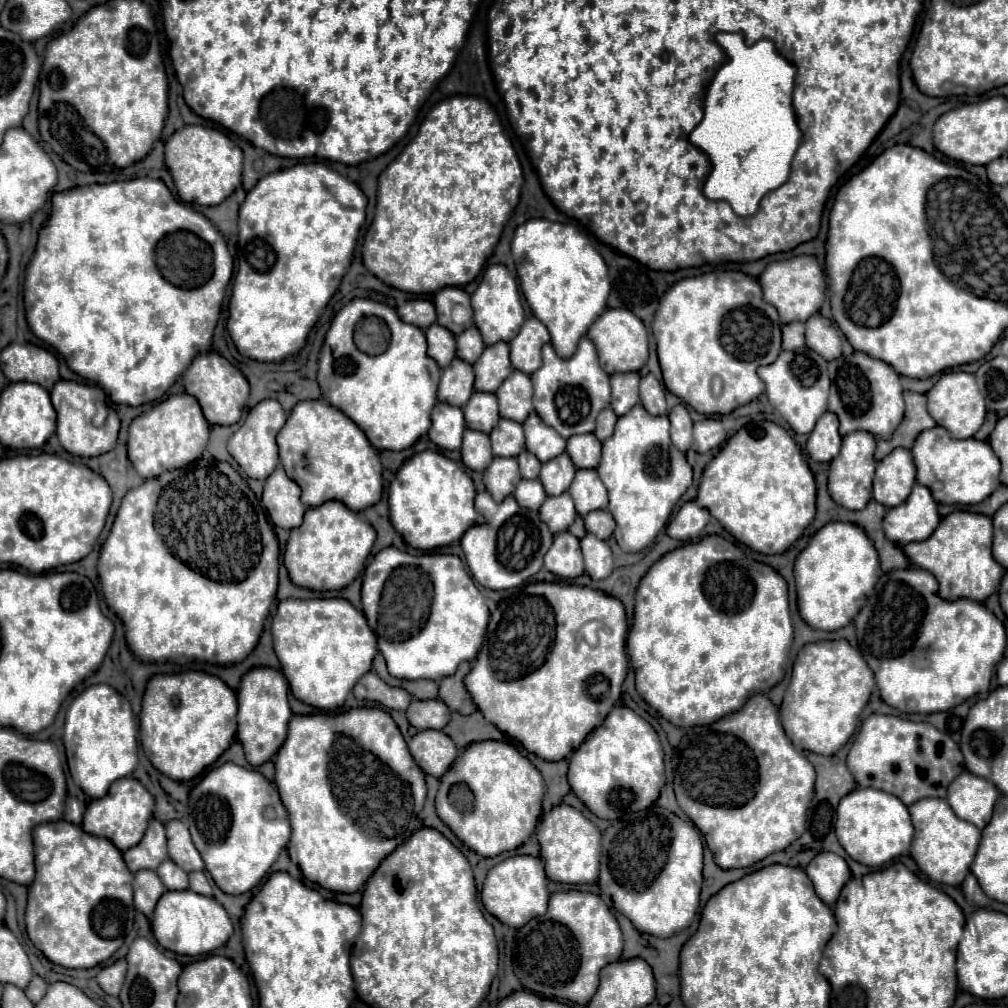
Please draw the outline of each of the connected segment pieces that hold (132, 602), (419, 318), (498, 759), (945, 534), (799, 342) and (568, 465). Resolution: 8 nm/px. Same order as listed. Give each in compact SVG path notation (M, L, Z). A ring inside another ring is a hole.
M200 458L198 462L192 464L192 470L168 470L168 472L160 474L158 478L150 478L142 486L128 490L126 496L122 498L122 504L118 508L112 530L100 550L98 576L100 576L104 600L122 618L124 628L126 628L126 642L128 642L130 650L134 652L134 656L140 658L142 662L172 660L172 662L182 664L184 660L202 660L202 662L210 662L210 664L230 666L230 664L242 662L254 650L254 646L260 638L264 620L270 612L270 604L272 604L272 600L276 596L276 588L278 588L280 548L278 548L276 534L272 530L272 526L268 524L268 518L266 518L260 502L256 500L254 492L248 488L246 480L228 462L224 462L224 464L226 464L226 472L220 468L218 462Z
M422 298L404 302L404 304L398 308L398 314L400 314L400 318L402 318L404 322L410 322L410 324L414 324L414 326L420 326L422 330L436 322L436 310L434 310L432 302L430 302L430 300L422 300Z
M484 740L484 742L474 742L466 750L462 750L462 754L456 758L450 770L440 778L440 790L436 796L436 812L468 848L472 848L480 856L498 856L502 852L518 848L534 832L540 810L542 810L542 796L544 796L542 774L526 756L522 756L508 742ZM454 784L466 784L472 790L474 808L468 808L462 802L450 802L450 788Z
M956 510L940 520L940 526L928 540L910 542L904 546L908 560L932 572L940 582L940 596L944 600L970 598L984 602L992 592L996 592L1004 568L992 558L992 520L984 514L974 514L966 510Z
M790 322L782 326L782 350L796 350L804 346L804 324Z
M560 454L558 458L544 462L542 470L540 470L540 482L546 490L546 494L556 496L568 490L568 486L572 484L572 478L576 474L576 466L574 462L568 458L568 454Z

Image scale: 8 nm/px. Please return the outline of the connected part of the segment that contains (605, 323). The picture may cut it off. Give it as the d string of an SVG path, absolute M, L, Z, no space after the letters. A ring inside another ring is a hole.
M608 308L588 330L588 338L594 342L600 366L604 372L638 372L648 360L648 332L642 320L624 308Z

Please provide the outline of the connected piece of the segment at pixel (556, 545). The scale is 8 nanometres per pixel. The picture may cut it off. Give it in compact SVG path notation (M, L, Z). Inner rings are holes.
M570 532L558 534L552 542L552 550L544 556L544 568L560 578L580 576L584 572L580 540Z

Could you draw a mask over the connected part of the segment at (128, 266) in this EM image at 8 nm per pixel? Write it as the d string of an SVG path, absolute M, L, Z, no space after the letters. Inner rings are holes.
M136 178L136 180L124 180L124 182L110 182L110 184L92 184L92 186L74 186L66 192L58 192L52 196L52 212L46 220L46 224L38 232L38 242L34 256L26 268L24 278L24 310L30 330L56 348L60 352L68 366L82 376L84 380L90 380L104 388L104 392L110 396L116 404L128 404L128 406L140 406L152 400L158 400L166 394L166 390L176 382L176 378L188 368L192 358L204 350L210 350L212 334L220 316L220 306L224 300L226 286L232 278L232 256L228 252L226 240L218 232L218 228L200 212L196 212L192 206L178 202L164 182L152 180L152 178ZM204 242L210 246L212 254L194 254L192 248L202 246Z

